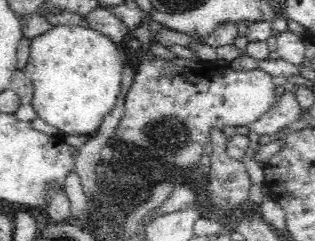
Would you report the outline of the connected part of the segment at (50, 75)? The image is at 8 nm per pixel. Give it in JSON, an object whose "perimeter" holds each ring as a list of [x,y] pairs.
{"perimeter":[[[88,24],[85,26],[53,25],[42,35],[31,39],[30,57],[23,69],[33,81],[32,106],[39,118],[55,126],[62,137],[68,134],[93,134],[103,123],[105,115],[115,106],[121,90],[123,65],[117,45],[107,35],[99,33]]]}

